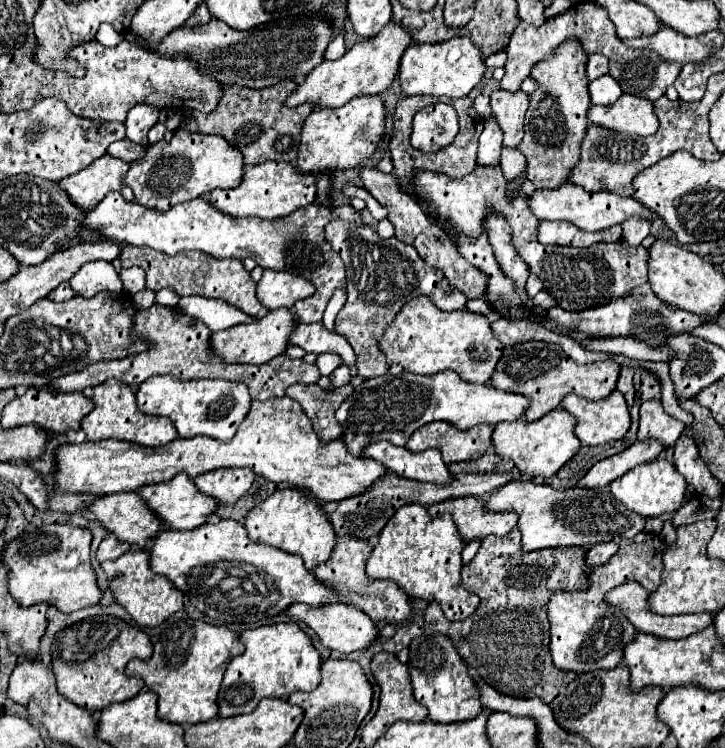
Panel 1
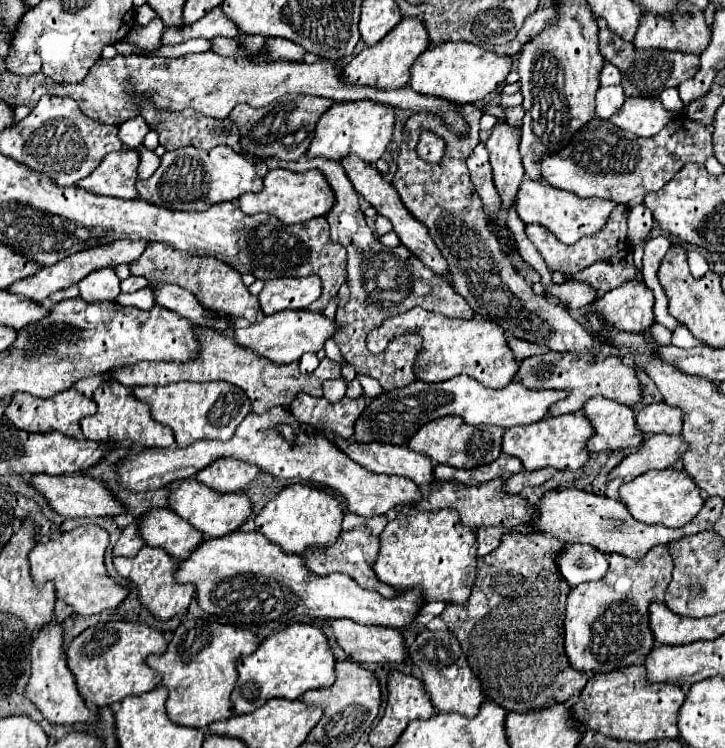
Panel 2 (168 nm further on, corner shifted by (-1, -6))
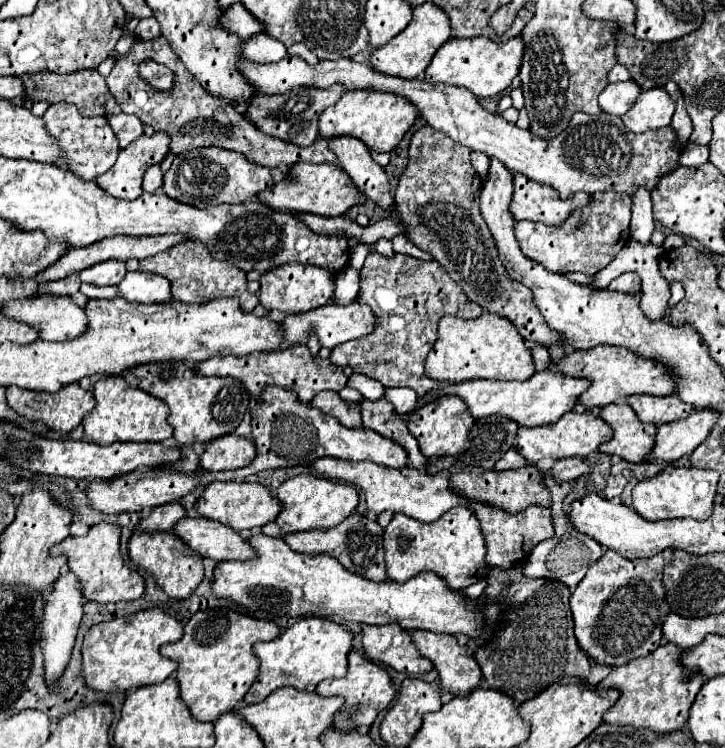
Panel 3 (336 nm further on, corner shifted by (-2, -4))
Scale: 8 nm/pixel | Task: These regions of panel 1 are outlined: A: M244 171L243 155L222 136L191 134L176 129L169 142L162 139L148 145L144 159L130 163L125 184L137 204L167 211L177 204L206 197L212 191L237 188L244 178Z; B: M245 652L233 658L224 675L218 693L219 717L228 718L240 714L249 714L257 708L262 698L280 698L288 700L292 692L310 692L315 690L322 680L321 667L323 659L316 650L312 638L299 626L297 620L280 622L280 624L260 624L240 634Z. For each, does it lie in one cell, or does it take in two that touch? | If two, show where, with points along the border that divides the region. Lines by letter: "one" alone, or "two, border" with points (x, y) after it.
A: one
B: one

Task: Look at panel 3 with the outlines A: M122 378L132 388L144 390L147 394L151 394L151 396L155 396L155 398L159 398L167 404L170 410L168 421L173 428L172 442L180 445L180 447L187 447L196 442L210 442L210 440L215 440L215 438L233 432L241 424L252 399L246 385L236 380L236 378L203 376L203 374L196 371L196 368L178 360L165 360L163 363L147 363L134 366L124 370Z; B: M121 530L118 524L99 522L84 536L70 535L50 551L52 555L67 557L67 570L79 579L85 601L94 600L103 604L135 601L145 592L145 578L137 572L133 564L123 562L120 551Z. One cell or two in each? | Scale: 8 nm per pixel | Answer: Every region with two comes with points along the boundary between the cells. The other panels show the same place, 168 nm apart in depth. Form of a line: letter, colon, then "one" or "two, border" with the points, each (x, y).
A: one
B: one

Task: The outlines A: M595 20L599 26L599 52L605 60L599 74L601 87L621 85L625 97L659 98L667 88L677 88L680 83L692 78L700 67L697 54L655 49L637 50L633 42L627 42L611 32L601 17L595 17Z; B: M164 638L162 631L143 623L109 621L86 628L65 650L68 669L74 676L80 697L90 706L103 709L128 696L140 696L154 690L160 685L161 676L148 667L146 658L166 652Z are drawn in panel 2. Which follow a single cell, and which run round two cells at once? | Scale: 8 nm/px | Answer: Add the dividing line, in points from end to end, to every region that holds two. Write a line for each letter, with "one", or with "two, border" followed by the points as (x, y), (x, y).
A: two, border (605, 62), (610, 61), (619, 70), (620, 84)
B: one

